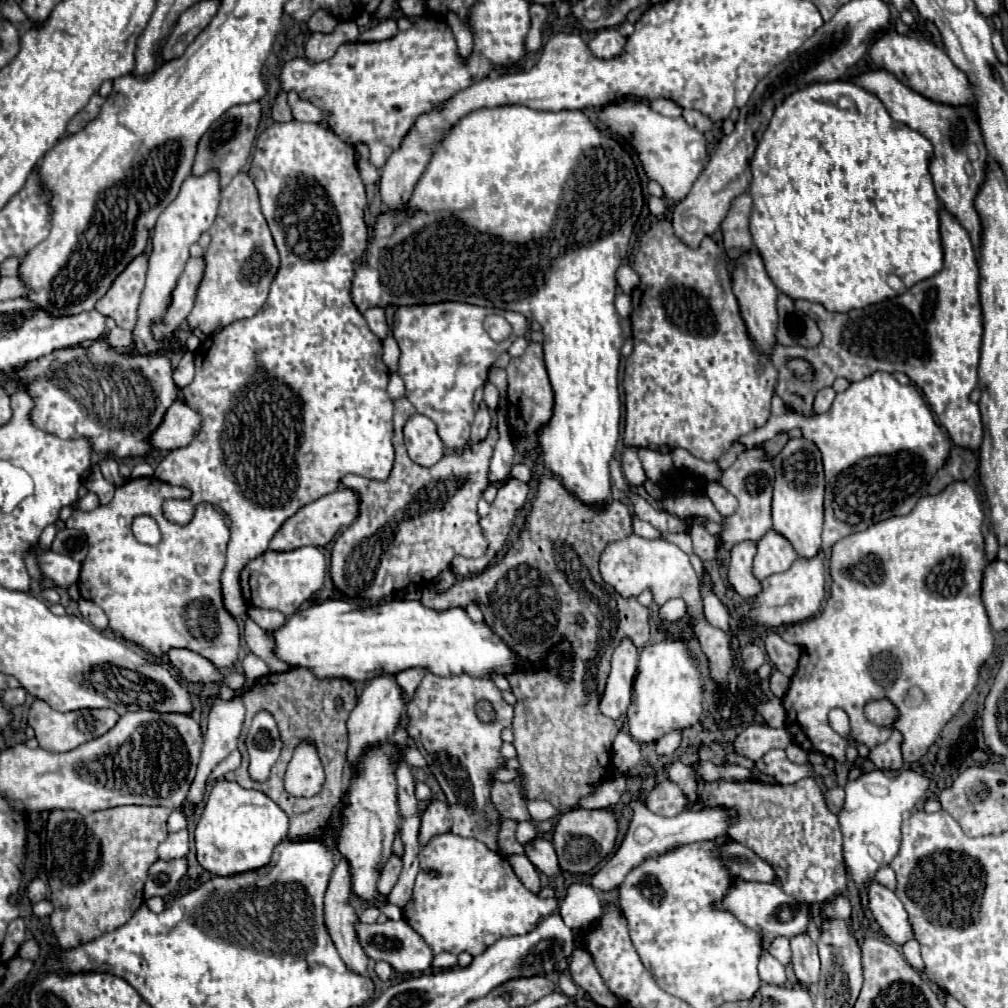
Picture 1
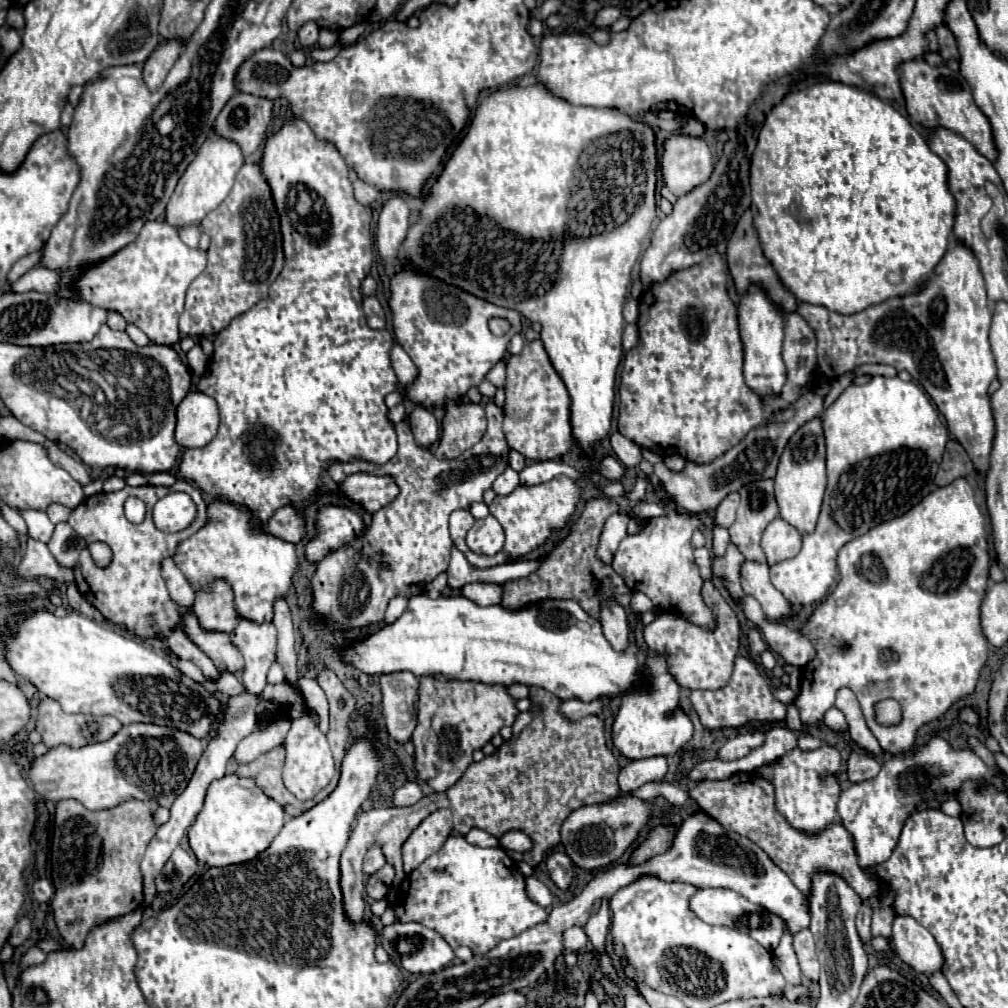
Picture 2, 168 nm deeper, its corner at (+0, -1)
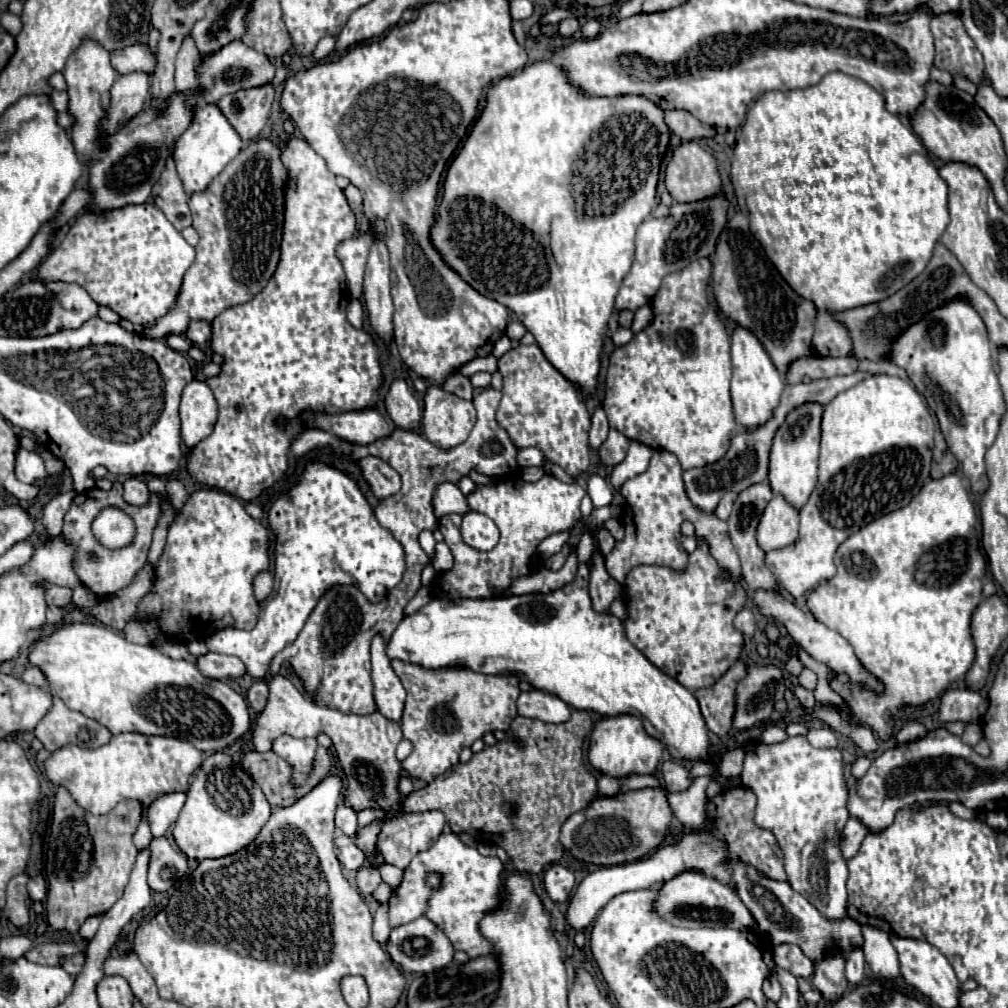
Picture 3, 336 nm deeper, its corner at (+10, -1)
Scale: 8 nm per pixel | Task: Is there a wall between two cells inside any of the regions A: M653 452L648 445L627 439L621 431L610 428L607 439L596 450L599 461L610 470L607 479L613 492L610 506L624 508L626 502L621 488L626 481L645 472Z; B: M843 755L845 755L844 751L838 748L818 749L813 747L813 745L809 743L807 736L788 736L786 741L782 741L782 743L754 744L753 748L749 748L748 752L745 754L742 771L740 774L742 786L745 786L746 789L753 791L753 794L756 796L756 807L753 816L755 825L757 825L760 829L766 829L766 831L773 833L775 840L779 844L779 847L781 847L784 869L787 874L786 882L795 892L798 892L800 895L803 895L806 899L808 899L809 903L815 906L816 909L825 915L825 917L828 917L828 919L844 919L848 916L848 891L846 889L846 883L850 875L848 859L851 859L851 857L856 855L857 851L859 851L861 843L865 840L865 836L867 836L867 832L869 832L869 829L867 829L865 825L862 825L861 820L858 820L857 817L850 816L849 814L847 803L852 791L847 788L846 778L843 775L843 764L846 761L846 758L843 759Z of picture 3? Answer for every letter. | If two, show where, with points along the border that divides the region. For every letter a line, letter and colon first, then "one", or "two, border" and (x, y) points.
A: two, border (630, 440), (624, 457), (610, 470)
B: two, border (850, 816), (841, 830), (839, 841), (841, 854), (847, 860)

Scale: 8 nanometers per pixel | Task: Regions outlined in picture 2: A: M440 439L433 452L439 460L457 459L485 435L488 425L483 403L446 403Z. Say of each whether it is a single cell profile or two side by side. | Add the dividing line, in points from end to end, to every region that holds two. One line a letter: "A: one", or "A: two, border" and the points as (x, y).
A: one

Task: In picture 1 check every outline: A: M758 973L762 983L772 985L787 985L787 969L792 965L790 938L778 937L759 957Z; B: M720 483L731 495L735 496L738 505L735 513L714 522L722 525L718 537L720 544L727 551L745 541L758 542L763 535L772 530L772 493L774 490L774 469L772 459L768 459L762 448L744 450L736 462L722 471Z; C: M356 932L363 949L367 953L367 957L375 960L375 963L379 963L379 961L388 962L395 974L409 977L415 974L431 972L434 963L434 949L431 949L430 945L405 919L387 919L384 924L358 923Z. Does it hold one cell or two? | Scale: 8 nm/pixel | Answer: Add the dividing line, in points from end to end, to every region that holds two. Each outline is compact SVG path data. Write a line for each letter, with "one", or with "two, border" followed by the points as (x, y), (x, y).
A: two, border (767, 951), (778, 960), (788, 968)
B: one
C: one

